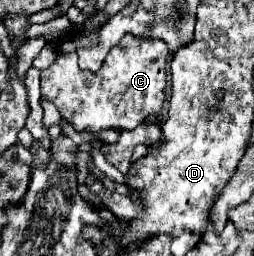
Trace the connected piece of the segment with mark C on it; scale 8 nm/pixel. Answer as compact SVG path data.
M98 28L94 30L76 30L74 34L66 34L60 38L56 46L56 60L50 68L42 70L40 80L42 80L42 96L48 98L60 112L62 120L70 122L74 130L84 130L98 134L100 130L114 128L114 130L134 130L138 124L142 124L148 116L154 116L162 110L162 104L166 100L166 88L168 88L168 66L170 66L170 50L164 40L150 40L142 38L138 40L136 36L124 36L106 56L102 68L98 72L90 70L80 70L76 62L76 52L78 48L86 46L96 46L98 42Z

